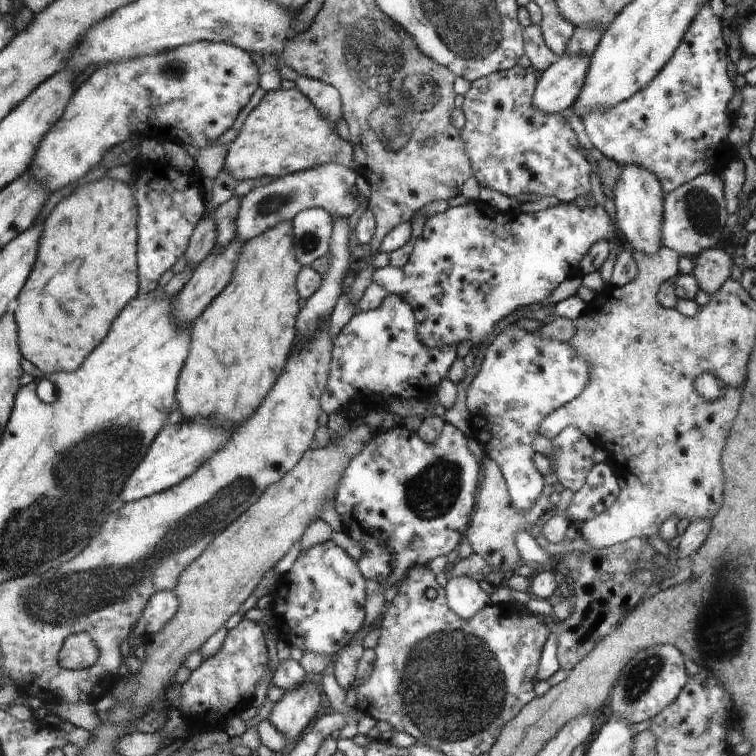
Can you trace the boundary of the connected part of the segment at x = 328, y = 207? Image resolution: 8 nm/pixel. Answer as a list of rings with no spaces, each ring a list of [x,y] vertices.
[[[331,162],[312,169],[261,181],[241,198],[236,219],[236,239],[242,242],[258,237],[283,222],[291,222],[298,213],[320,207],[342,219],[350,216],[356,206],[356,174],[352,169]]]

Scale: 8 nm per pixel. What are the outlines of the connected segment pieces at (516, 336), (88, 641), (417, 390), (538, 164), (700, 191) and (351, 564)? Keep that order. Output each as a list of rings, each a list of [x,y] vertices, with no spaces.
[[[505,322],[488,342],[484,360],[478,374],[467,389],[467,408],[473,437],[483,446],[485,453],[501,467],[508,483],[512,504],[521,511],[529,510],[541,495],[544,477],[532,462],[534,442],[539,436],[541,422],[553,410],[573,401],[587,388],[590,382],[591,366],[575,351],[573,346],[558,339],[543,337],[538,331],[528,331],[513,322]]]
[[[87,632],[73,634],[61,652],[62,664],[70,669],[89,669],[100,659],[100,647]]]
[[[390,293],[376,308],[358,310],[334,340],[329,380],[321,398],[322,410],[329,415],[343,411],[348,420],[348,408],[354,404],[372,410],[385,405],[384,401],[391,397],[428,397],[441,380],[448,378],[448,371],[457,358],[456,348],[454,345],[428,348],[417,333],[413,307]]]
[[[514,66],[513,69],[492,73],[472,81],[470,88],[463,94],[463,112],[466,122],[461,130],[461,139],[466,154],[473,165],[473,175],[480,187],[491,188],[506,196],[518,194],[540,194],[556,196],[562,202],[578,196],[588,196],[590,192],[590,164],[576,148],[576,136],[568,120],[562,113],[546,114],[533,106],[533,94],[536,92],[538,79],[536,70],[530,66]]]
[[[704,173],[694,177],[692,181],[682,184],[672,193],[665,195],[663,214],[663,246],[678,251],[679,254],[695,258],[702,251],[716,247],[723,236],[726,224],[726,200],[724,186],[720,176]]]
[[[332,540],[300,553],[278,583],[275,595],[276,602],[270,610],[276,622],[278,636],[290,647],[298,647],[303,653],[313,652],[334,659],[339,650],[361,633],[368,601],[365,578],[358,563]]]

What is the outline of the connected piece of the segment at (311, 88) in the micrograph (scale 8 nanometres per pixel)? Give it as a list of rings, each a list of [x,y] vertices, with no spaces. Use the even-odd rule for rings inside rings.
[[[298,75],[295,88],[307,95],[314,106],[335,126],[342,114],[341,98],[338,90],[331,84],[312,77]]]

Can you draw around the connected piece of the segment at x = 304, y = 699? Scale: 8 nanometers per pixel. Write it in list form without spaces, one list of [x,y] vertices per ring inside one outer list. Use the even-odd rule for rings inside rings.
[[[314,679],[309,680],[295,691],[285,692],[282,700],[268,703],[265,709],[265,717],[285,736],[288,744],[287,750],[292,748],[300,740],[300,734],[304,732],[304,728],[316,718],[318,710],[320,710],[320,692],[314,688]]]

